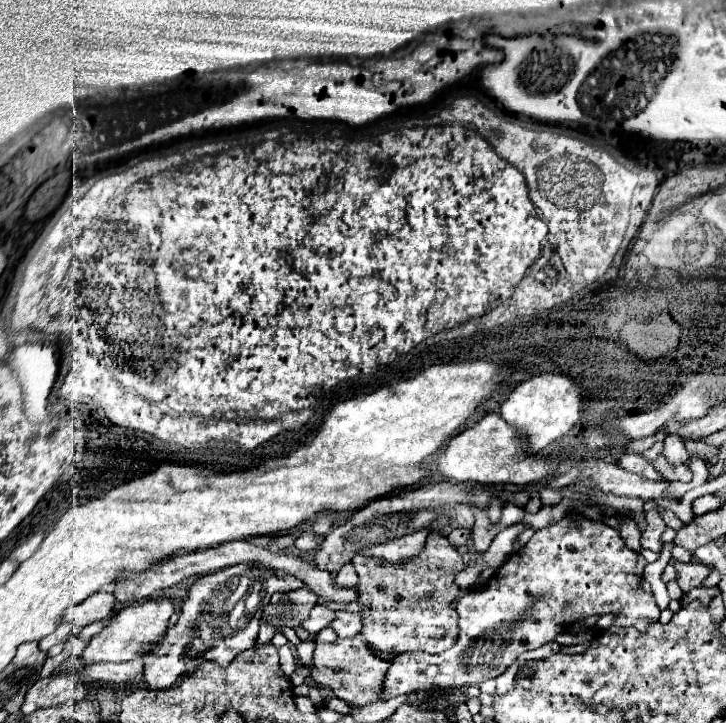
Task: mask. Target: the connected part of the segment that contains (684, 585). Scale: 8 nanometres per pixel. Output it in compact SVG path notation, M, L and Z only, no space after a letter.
M676 563L674 565L676 571L678 571L678 585L684 593L688 593L690 589L698 587L708 575L710 575L710 569L702 563Z

